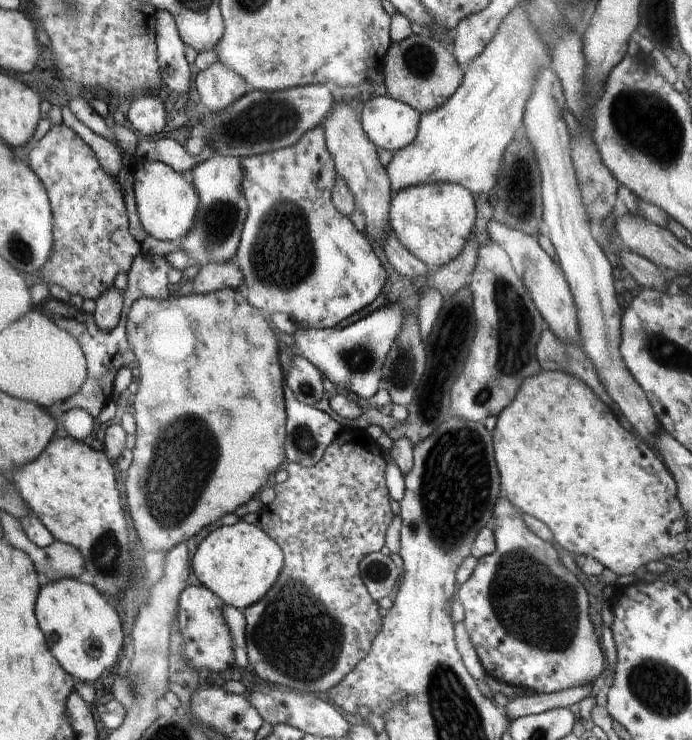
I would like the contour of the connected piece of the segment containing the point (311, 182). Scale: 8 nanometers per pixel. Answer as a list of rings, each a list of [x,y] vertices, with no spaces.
[[[316,126],[316,128],[308,130],[294,146],[272,150],[272,152],[268,152],[268,154],[260,154],[260,156],[248,155],[246,158],[241,158],[241,161],[241,189],[248,205],[248,214],[246,214],[246,220],[244,220],[239,245],[235,254],[235,262],[238,268],[242,270],[242,274],[244,274],[243,281],[244,286],[246,286],[246,293],[244,295],[246,300],[248,300],[254,308],[269,312],[271,315],[275,312],[288,314],[291,320],[299,328],[303,329],[332,329],[336,324],[342,322],[342,320],[350,318],[352,314],[360,312],[362,308],[370,306],[370,304],[378,298],[378,294],[381,294],[382,287],[386,282],[386,272],[382,266],[382,262],[380,262],[380,259],[376,256],[374,250],[372,250],[372,242],[364,233],[354,227],[354,224],[349,218],[346,218],[344,214],[340,214],[340,212],[334,208],[334,204],[332,204],[331,192],[334,182],[336,182],[337,172],[334,160],[332,160],[332,155],[328,152],[326,146],[322,126]]]

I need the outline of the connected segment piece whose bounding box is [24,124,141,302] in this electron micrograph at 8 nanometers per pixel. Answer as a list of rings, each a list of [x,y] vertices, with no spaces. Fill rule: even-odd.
[[[52,124],[45,136],[32,146],[29,154],[24,159],[26,164],[29,164],[30,168],[34,170],[34,174],[38,176],[38,180],[41,180],[42,184],[45,185],[46,192],[49,193],[50,214],[52,214],[53,217],[54,247],[53,252],[50,254],[50,258],[46,260],[44,267],[41,268],[44,280],[46,281],[45,284],[48,287],[51,287],[53,284],[60,285],[70,292],[71,295],[78,294],[84,299],[88,298],[96,302],[96,300],[100,298],[100,294],[104,294],[108,288],[114,288],[114,280],[119,273],[128,274],[128,272],[130,272],[132,262],[134,262],[134,258],[138,256],[141,246],[129,232],[130,225],[128,225],[128,213],[126,211],[126,203],[124,203],[125,196],[123,188],[118,182],[115,174],[108,174],[108,172],[100,166],[98,158],[94,156],[94,151],[90,149],[90,146],[88,146],[88,144],[86,144],[86,142],[84,142],[84,140],[82,140],[82,138],[80,138],[80,136],[78,136],[70,127]]]

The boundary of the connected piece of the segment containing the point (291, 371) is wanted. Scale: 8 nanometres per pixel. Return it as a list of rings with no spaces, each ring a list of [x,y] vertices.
[[[294,356],[285,375],[285,385],[292,390],[300,404],[316,406],[324,396],[322,374],[306,358]]]

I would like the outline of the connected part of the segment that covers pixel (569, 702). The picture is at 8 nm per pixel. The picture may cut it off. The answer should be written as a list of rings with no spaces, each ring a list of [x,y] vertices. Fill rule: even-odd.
[[[595,685],[578,686],[578,688],[569,688],[553,693],[538,693],[527,697],[516,697],[511,699],[506,708],[506,714],[510,722],[523,716],[546,712],[550,708],[569,707],[580,702],[583,698],[590,695]]]

